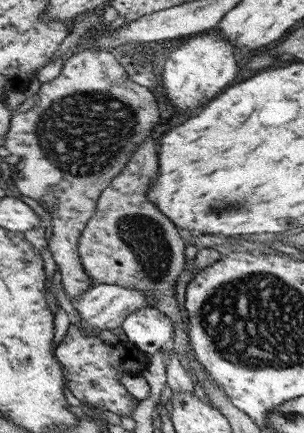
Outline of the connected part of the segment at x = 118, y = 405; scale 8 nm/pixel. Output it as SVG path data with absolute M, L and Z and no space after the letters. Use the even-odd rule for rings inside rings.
M71 324L68 328L67 335L55 348L56 359L62 365L62 373L66 373L67 388L70 389L72 395L77 397L87 409L102 409L115 413L118 416L131 416L133 410L137 407L138 401L136 397L129 393L129 391L120 382L122 374L142 374L146 367L149 357L146 353L129 345L127 339L122 339L120 343L112 345L106 343L100 337L88 337L86 333L82 333L82 329L77 324Z

